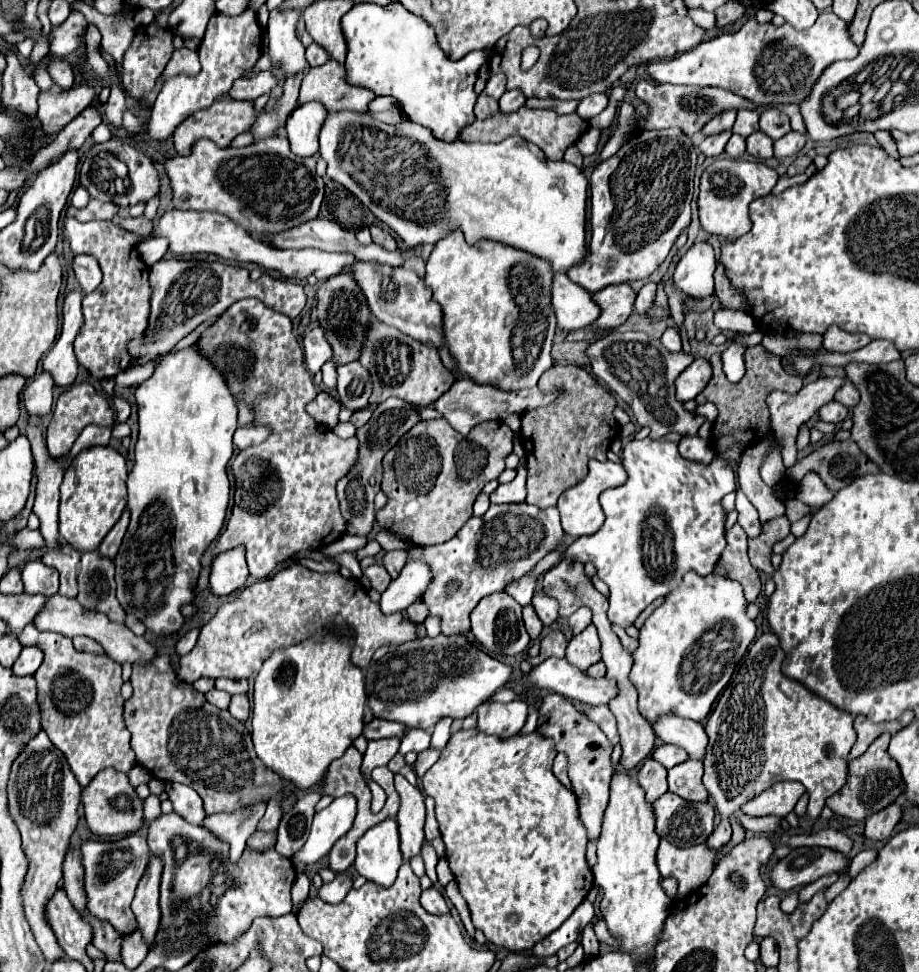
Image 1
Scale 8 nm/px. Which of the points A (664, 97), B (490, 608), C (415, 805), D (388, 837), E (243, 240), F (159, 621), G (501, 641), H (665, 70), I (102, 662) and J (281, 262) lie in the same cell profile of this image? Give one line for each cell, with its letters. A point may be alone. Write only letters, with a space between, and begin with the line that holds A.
A
B G
C
D
E J
F
H
I

